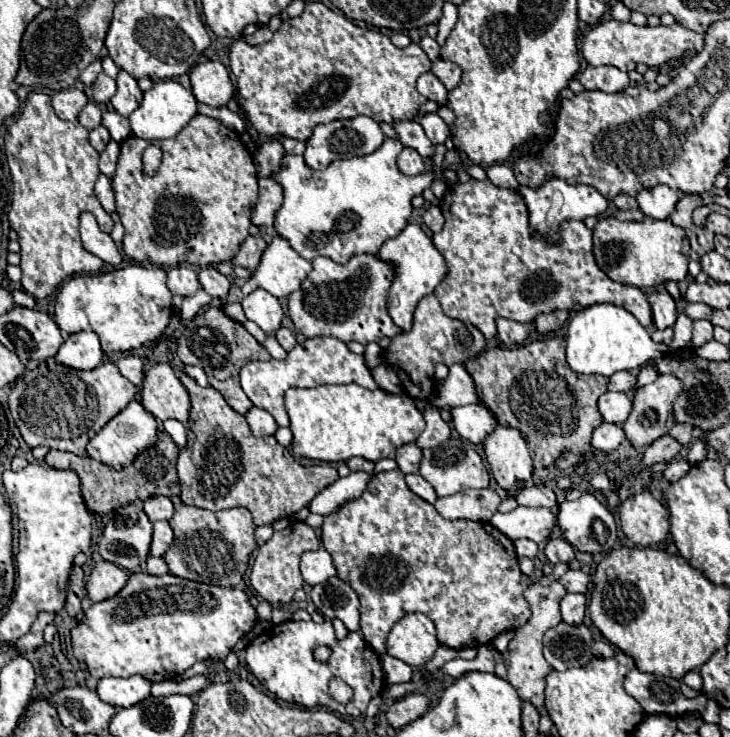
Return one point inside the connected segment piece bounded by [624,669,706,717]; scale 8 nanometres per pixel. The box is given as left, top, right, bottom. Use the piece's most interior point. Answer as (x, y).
(657, 694)

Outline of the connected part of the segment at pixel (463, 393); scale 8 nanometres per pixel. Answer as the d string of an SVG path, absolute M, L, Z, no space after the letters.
M456 363L450 367L450 375L438 383L432 403L440 409L478 403L474 379L468 375L468 371L462 363Z

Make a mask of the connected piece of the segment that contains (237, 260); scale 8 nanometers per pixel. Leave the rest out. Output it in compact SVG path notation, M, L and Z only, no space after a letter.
M248 237L242 245L240 245L240 251L238 255L232 259L234 265L238 267L244 267L248 271L254 271L260 263L260 257L266 249L266 241L262 237Z

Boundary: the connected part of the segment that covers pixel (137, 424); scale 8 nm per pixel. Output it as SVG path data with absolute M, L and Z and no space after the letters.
M132 401L124 411L120 411L116 417L112 417L90 441L88 441L88 455L104 465L110 467L124 467L132 463L132 459L144 451L144 447L150 447L156 443L156 419L144 411L144 407L138 401Z

